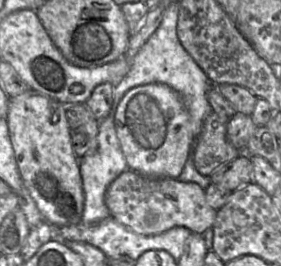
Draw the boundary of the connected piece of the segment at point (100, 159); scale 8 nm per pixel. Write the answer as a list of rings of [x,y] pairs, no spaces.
[[[111,108],[108,116],[99,121],[98,134],[93,148],[79,158],[79,169],[85,196],[82,223],[85,225],[97,223],[111,216],[105,203],[107,188],[122,172],[129,168],[116,134],[115,111],[116,108]]]

